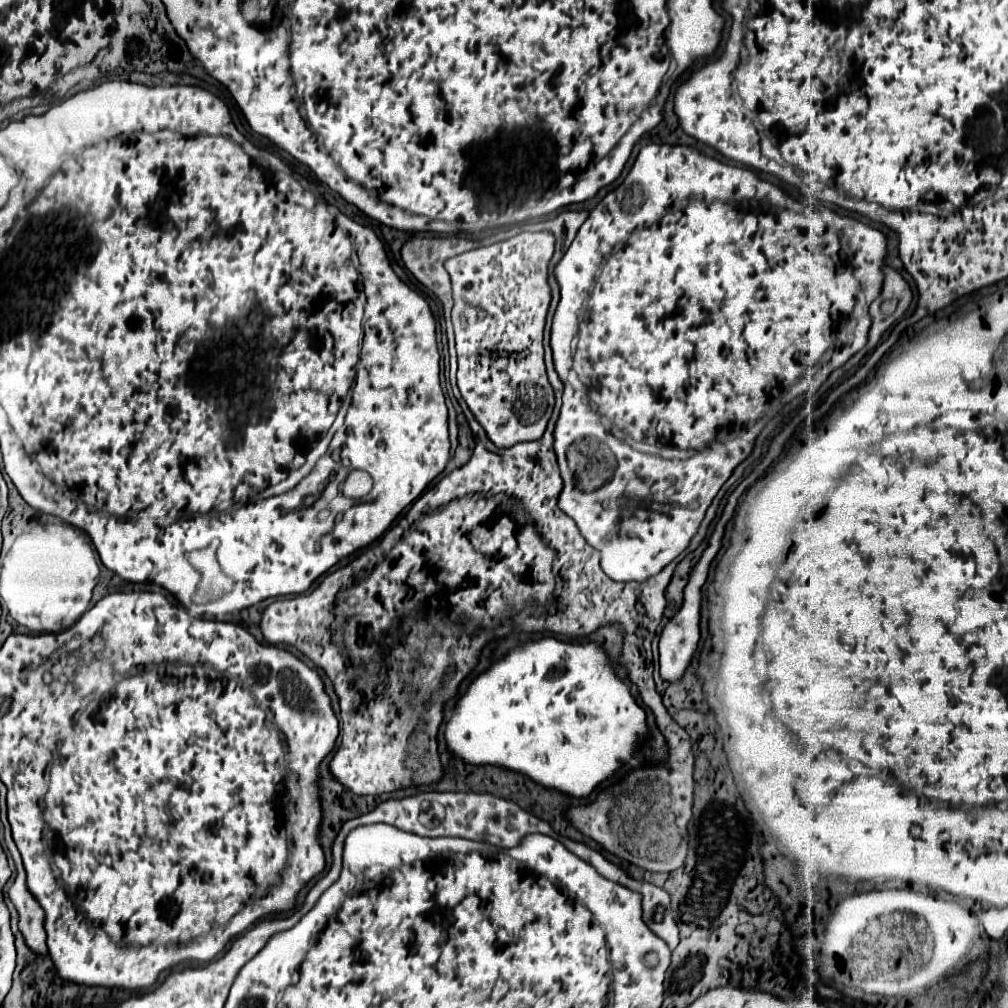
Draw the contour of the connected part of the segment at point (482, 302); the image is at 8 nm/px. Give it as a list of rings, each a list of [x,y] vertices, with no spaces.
[[[520,233],[512,239],[466,251],[446,261],[452,279],[454,309],[452,323],[458,349],[458,389],[476,421],[484,427],[488,439],[508,449],[522,441],[536,441],[546,431],[554,409],[554,391],[546,377],[542,333],[550,305],[550,287],[546,283],[548,261],[554,253],[552,233]]]

